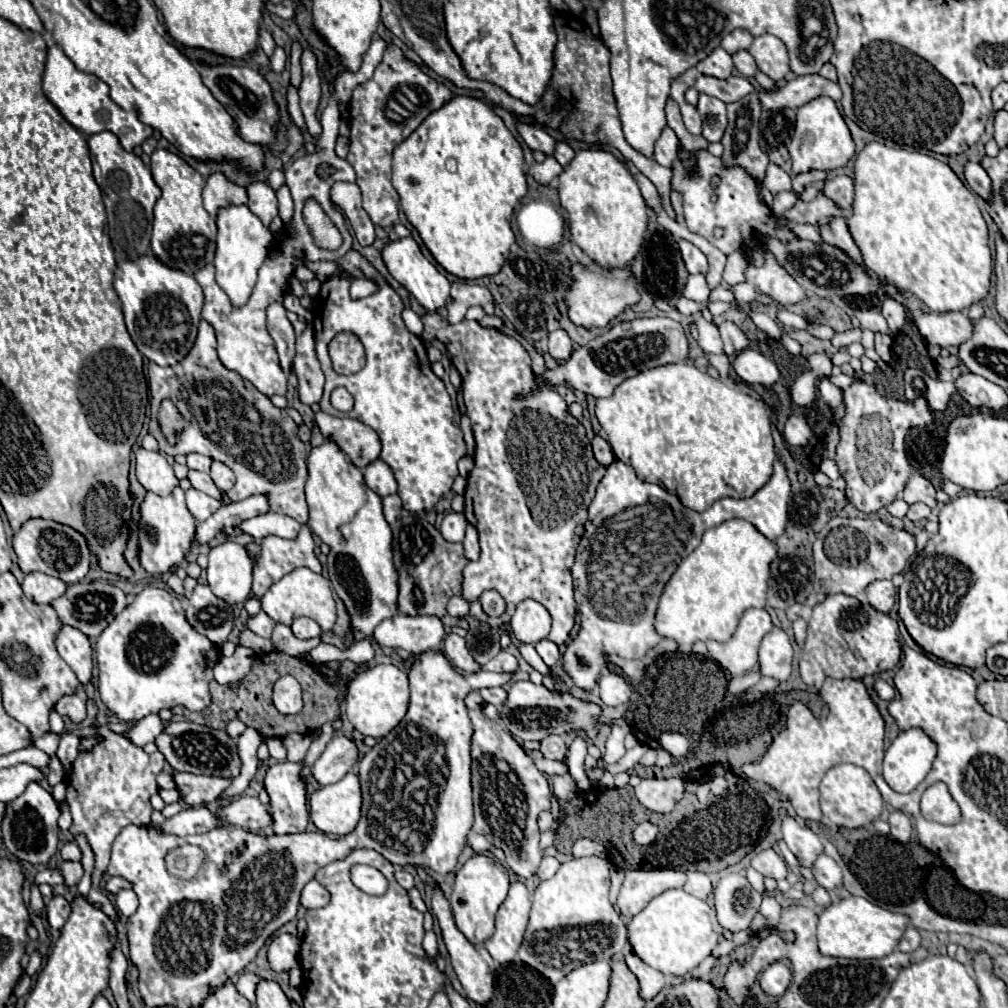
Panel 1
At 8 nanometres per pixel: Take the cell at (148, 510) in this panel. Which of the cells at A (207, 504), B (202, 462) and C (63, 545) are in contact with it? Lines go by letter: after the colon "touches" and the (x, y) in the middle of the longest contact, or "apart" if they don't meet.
A: touches (189, 509)
B: apart
C: apart

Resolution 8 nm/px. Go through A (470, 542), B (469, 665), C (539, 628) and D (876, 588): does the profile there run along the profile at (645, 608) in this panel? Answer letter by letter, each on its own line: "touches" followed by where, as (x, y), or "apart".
A: apart
B: apart
C: apart
D: apart

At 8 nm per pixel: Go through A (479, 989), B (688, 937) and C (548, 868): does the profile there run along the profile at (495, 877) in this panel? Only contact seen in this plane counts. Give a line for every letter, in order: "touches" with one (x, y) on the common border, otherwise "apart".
A: touches (459, 929)
B: apart
C: apart

